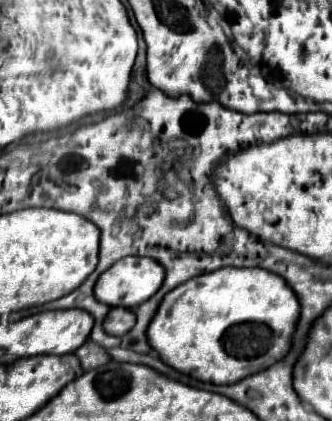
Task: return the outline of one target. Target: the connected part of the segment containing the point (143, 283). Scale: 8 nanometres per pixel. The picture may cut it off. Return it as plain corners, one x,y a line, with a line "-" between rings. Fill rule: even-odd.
127,256
123,260
117,260
109,270
105,270
97,284
95,284
95,298
111,308
123,306
123,308
135,308
141,302
149,300
163,284
165,270
159,262
151,258
139,258
139,256

